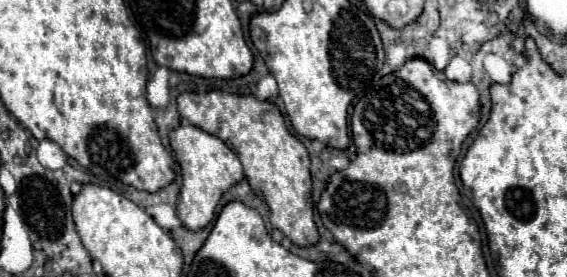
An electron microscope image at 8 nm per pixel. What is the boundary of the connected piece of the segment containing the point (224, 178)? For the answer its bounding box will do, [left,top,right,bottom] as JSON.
[168,124,244,230]

